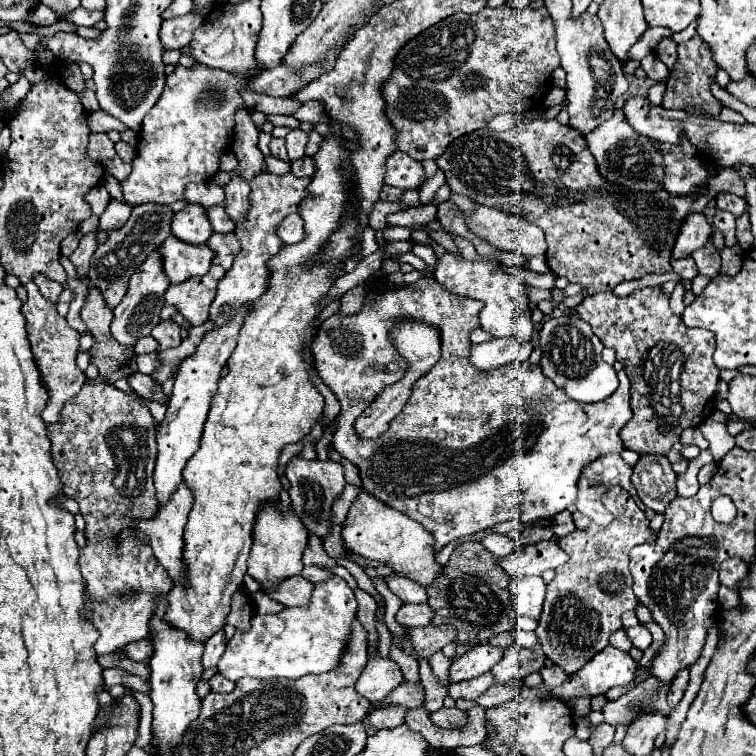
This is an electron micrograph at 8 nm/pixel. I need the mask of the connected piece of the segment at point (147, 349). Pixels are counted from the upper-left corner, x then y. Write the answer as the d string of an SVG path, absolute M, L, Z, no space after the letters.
M151 335L149 337L141 337L137 341L137 345L135 345L135 353L137 355L141 355L141 353L153 353L153 351L157 351L157 341Z

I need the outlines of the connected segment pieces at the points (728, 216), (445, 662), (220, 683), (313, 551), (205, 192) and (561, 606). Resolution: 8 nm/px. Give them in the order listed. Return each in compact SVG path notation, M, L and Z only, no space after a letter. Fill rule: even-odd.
M715 209L715 225L717 225L717 229L721 229L721 231L725 233L725 243L727 243L727 247L735 245L735 229L737 229L737 227L735 227L735 221L737 221L737 217L735 217L733 213Z
M435 653L431 659L429 659L429 667L435 675L435 679L441 683L441 685L449 685L449 667L451 667L451 659L447 659L443 653Z
M215 673L215 675L211 677L209 685L211 685L211 691L215 691L215 693L229 693L229 691L235 689L235 683L229 681L229 679L225 679L225 677L219 675L219 673Z
M309 535L309 543L307 543L305 553L303 553L303 565L317 565L317 567L331 569L331 567L335 565L335 559L331 559L331 557L325 553L319 537Z
M207 181L207 183L195 183L195 185L187 185L183 199L187 203L197 203L203 207L211 207L211 205L223 205L223 189L215 183L215 181Z
M609 491L603 495L605 501L621 505L611 527L599 527L591 523L585 529L575 529L567 537L559 539L559 545L571 557L563 567L557 567L555 579L547 585L547 597L543 613L535 635L543 645L543 653L555 653L565 661L565 673L573 675L579 671L593 655L609 645L613 629L621 627L621 615L625 611L635 611L639 605L637 595L633 595L633 577L629 571L629 551L633 545L643 541L653 541L649 533L649 519L637 507L633 497L625 491ZM647 537L647 539L641 539ZM585 645L585 647L577 647Z

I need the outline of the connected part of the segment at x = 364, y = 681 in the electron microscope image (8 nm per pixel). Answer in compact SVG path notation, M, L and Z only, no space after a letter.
M379 653L375 657L369 659L365 671L361 673L361 677L355 683L355 689L369 699L371 703L379 703L381 699L385 699L399 683L403 681L401 669L397 667L397 663L393 663L391 659L383 659Z

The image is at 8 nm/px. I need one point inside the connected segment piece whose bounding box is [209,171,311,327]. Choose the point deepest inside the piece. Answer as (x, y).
(273, 197)

